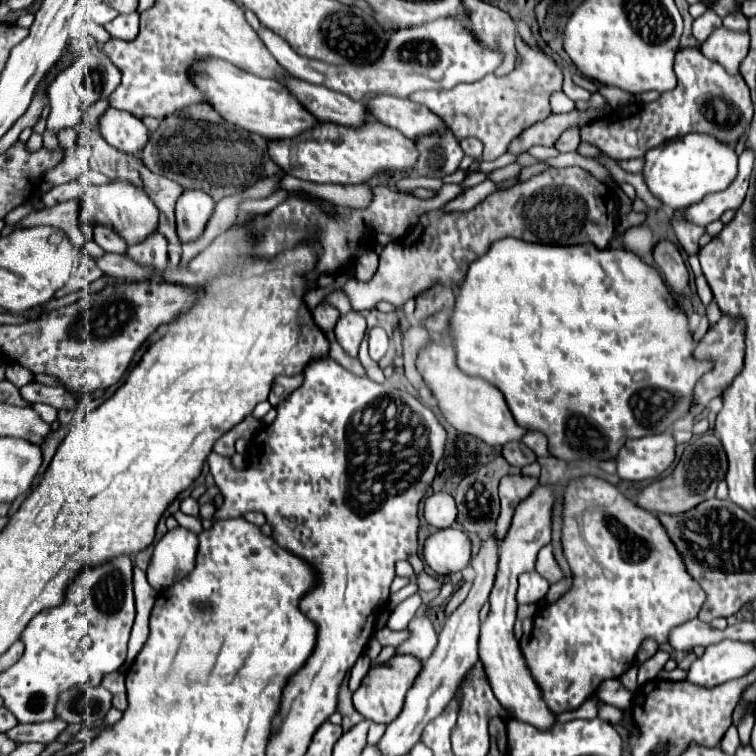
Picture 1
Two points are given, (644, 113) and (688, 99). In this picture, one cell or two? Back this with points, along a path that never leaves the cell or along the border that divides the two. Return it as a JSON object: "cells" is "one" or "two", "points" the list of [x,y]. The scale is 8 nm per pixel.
{"cells":"one","points":[[687,107]]}

